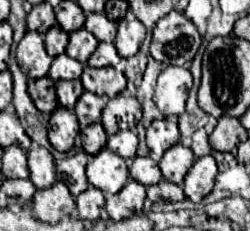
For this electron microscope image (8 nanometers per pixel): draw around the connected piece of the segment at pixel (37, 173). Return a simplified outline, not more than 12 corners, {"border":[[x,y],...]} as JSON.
{"border":[[46,147],[28,151],[30,181],[46,189],[56,181],[54,157]]}

